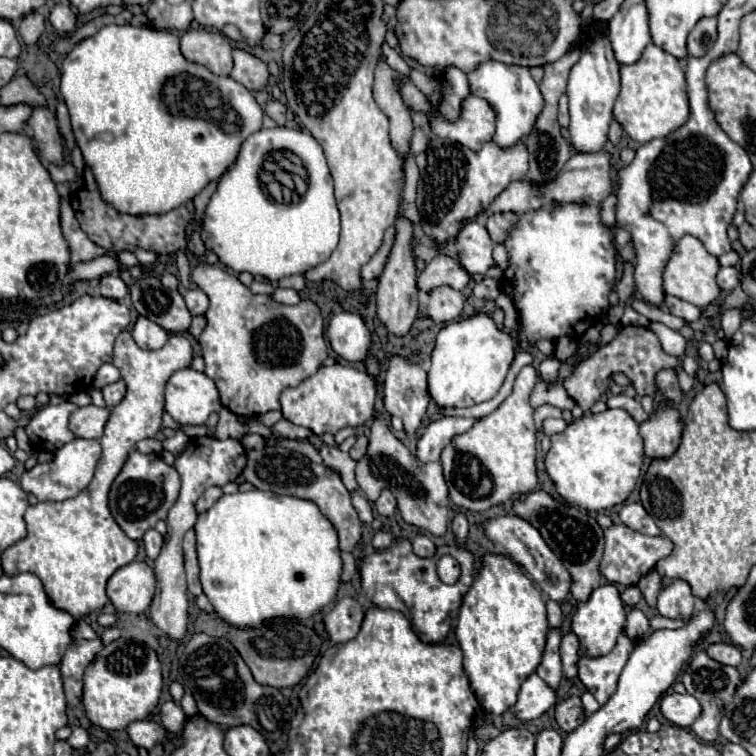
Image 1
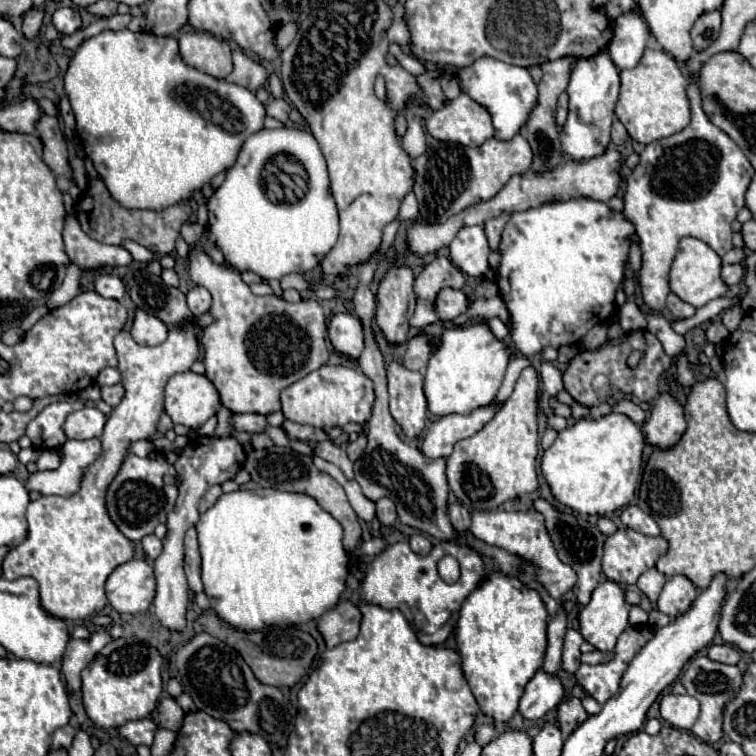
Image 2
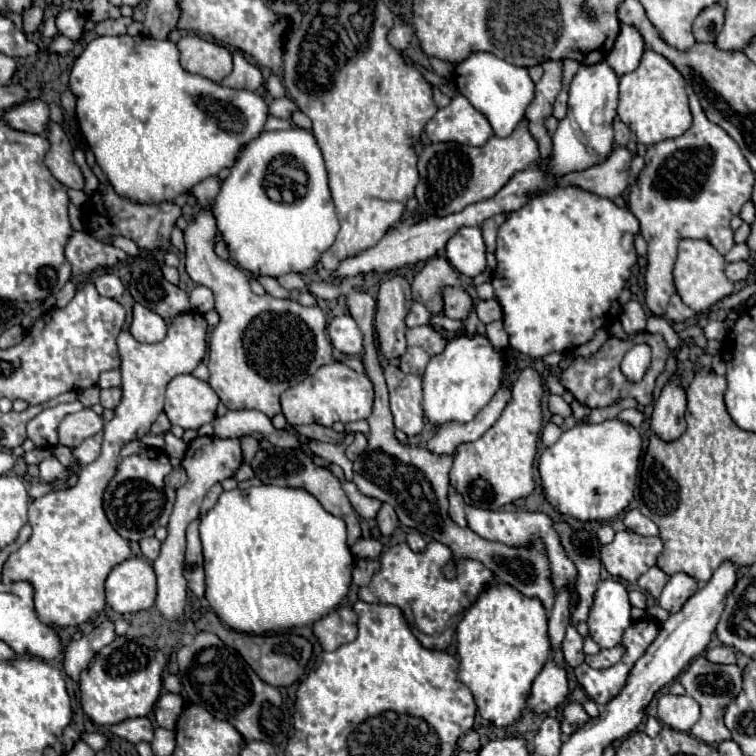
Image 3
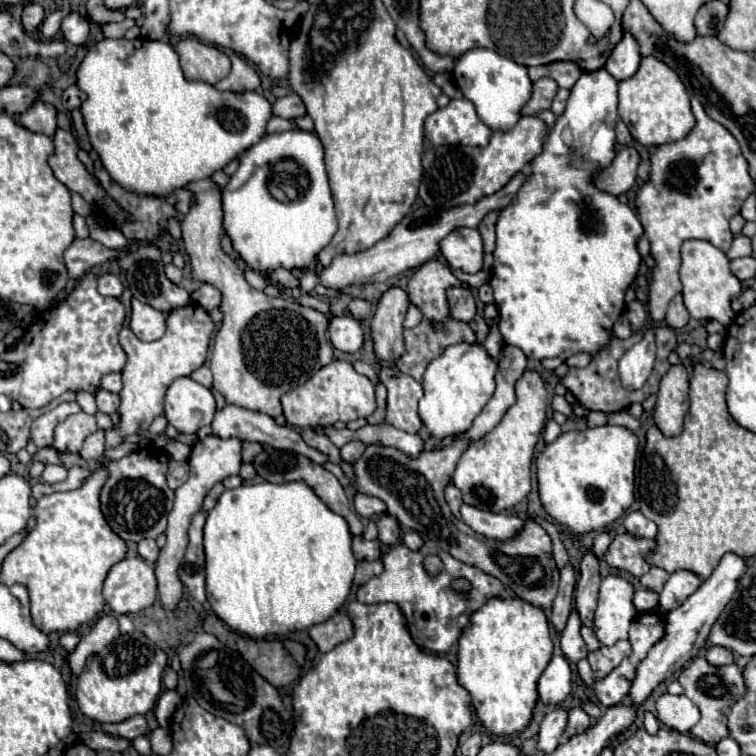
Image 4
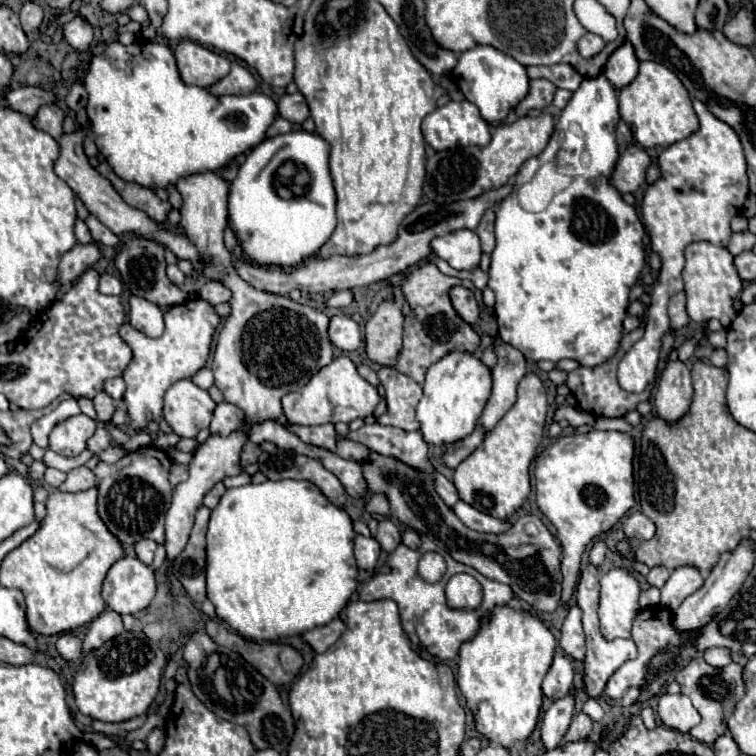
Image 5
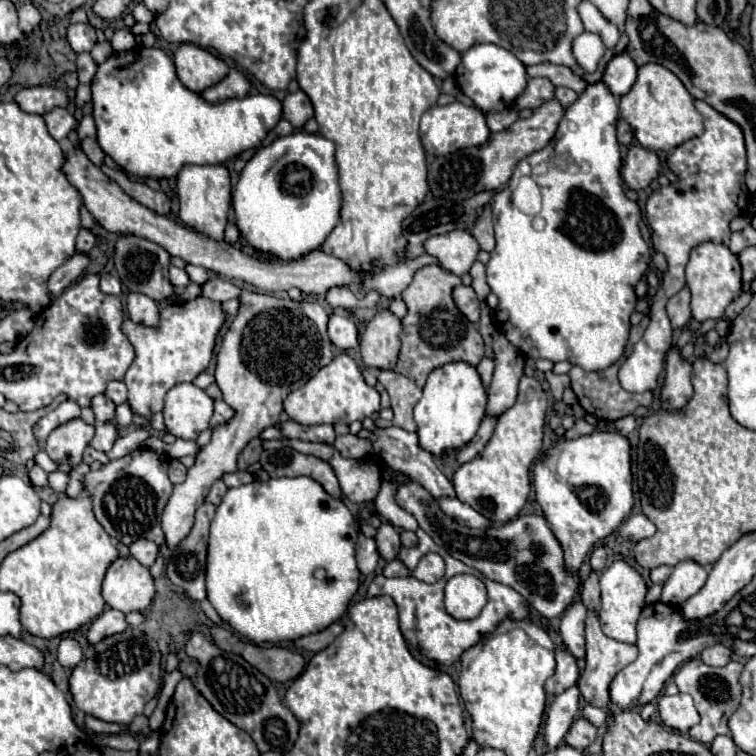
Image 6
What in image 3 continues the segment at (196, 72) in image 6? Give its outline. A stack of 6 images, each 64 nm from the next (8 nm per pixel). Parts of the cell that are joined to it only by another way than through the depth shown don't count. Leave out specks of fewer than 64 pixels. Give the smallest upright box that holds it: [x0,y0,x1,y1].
[178,34,232,82]

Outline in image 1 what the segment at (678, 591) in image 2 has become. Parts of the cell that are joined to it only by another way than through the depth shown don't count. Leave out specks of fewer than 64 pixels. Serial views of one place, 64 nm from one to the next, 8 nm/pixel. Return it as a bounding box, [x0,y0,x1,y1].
[658,580,694,620]

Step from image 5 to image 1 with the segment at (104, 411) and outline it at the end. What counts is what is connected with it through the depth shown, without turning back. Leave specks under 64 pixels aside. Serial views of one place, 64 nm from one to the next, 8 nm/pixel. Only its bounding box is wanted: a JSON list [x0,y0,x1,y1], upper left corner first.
[102,380,126,408]

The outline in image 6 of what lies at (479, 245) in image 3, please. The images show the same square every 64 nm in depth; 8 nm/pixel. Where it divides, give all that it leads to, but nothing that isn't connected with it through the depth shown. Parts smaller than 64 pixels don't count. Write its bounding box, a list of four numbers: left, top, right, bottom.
[424,230,480,276]

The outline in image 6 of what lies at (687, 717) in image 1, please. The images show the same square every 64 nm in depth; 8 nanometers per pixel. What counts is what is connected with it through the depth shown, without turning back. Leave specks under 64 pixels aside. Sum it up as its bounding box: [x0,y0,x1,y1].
[658,694,700,732]

